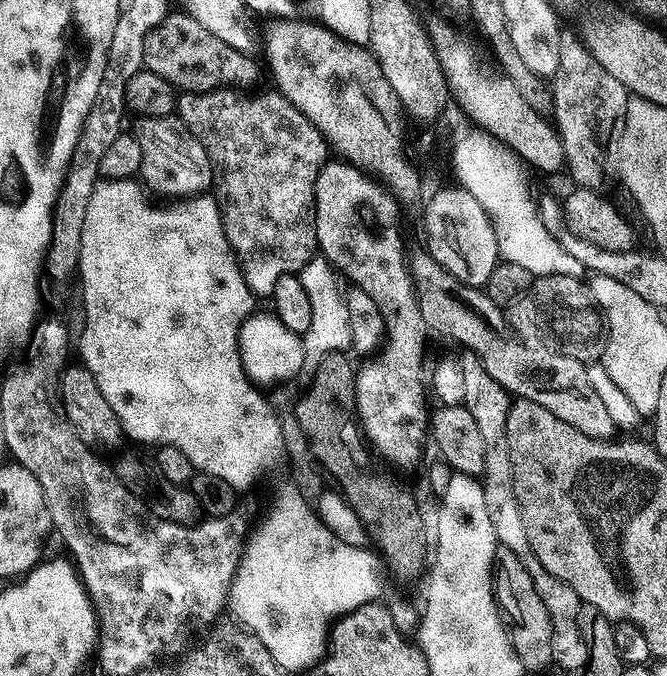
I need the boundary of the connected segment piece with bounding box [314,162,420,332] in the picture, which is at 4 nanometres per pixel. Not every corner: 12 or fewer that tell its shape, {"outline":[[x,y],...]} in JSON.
{"outline":[[359,167],[314,181],[315,243],[412,332],[401,205]]}

